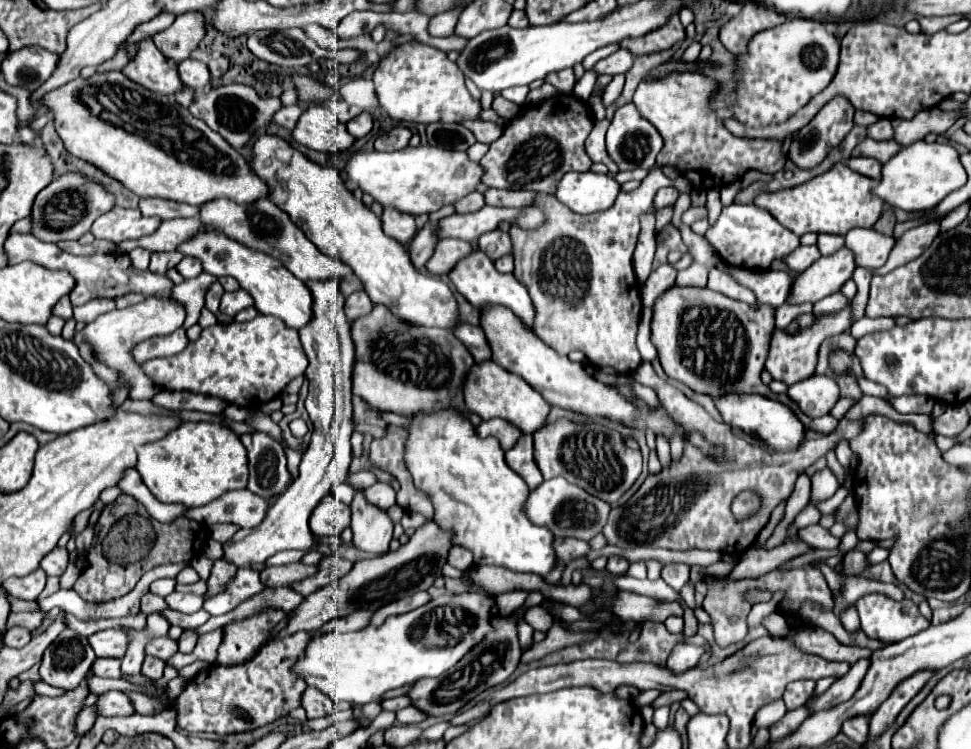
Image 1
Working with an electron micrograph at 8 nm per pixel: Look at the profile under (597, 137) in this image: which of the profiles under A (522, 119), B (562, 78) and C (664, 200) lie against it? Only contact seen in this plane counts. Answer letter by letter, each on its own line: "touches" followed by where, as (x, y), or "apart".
A: touches (584, 144)
B: apart
C: apart

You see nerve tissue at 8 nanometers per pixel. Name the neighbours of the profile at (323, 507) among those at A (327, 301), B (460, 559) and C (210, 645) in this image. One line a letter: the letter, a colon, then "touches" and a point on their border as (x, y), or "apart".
A: touches (312, 512)
B: apart
C: apart

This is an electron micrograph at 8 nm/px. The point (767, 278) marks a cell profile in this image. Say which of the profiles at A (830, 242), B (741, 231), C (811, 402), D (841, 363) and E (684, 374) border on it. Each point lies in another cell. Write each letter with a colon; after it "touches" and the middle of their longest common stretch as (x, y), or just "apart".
A: apart
B: touches (743, 267)
C: apart
D: apart
E: touches (763, 305)

